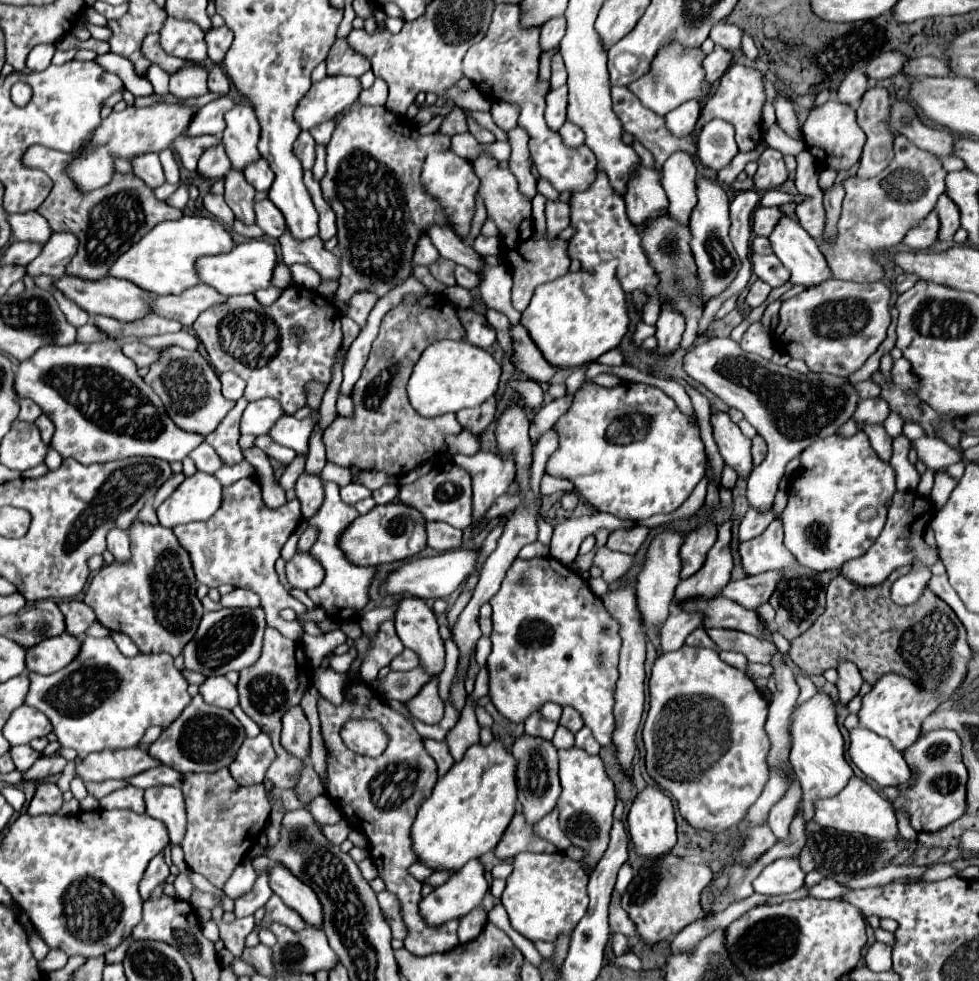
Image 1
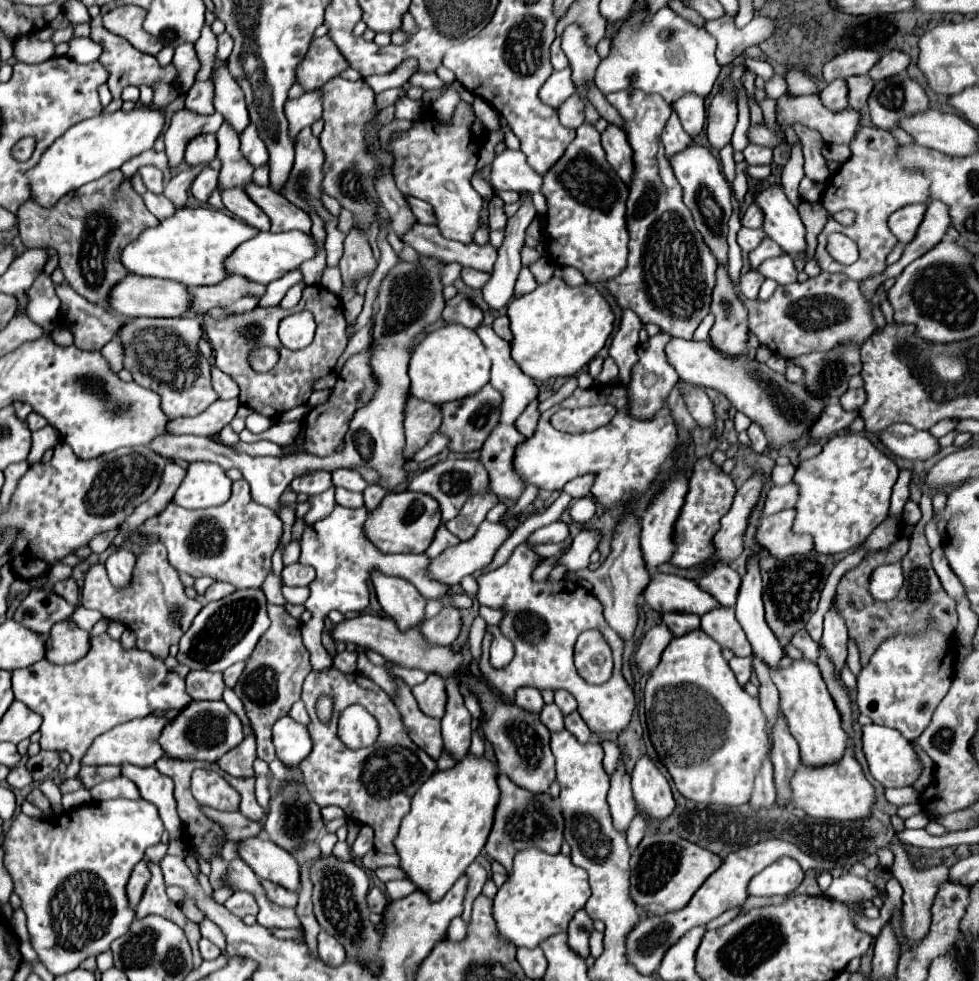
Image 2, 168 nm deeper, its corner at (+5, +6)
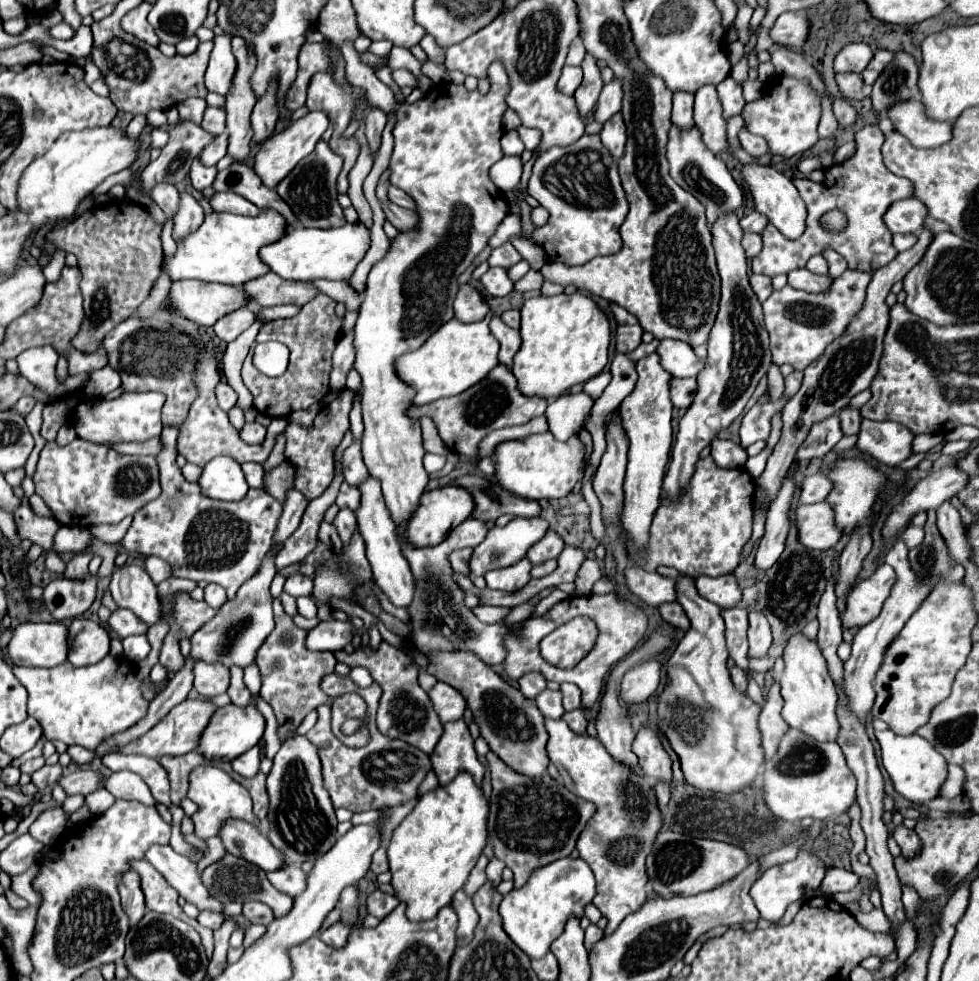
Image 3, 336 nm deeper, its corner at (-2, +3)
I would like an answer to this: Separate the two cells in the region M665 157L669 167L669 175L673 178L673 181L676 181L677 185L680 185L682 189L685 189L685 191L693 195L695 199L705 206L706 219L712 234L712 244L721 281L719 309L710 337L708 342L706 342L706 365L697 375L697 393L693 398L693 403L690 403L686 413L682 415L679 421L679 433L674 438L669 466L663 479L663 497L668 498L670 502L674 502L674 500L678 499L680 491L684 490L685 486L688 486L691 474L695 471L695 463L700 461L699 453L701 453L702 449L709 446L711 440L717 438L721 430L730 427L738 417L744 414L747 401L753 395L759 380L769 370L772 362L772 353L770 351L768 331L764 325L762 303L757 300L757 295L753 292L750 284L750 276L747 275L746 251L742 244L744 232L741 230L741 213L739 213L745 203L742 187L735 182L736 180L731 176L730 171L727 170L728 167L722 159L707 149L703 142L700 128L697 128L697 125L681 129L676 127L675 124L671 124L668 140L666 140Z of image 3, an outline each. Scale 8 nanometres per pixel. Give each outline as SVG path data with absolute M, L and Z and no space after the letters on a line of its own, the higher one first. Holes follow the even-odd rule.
M671 124L665 157L673 181L705 206L708 226L725 213L741 211L745 203L742 187L735 182L722 159L707 149L697 125L681 129Z
M729 212L719 216L710 225L712 244L721 281L721 297L715 324L712 327L708 342L706 342L706 365L697 375L697 393L693 398L693 403L690 403L686 413L682 415L679 421L679 433L674 438L669 466L663 479L662 494L670 502L678 499L680 491L684 490L685 486L688 486L691 474L695 471L695 463L700 461L699 453L701 453L702 449L709 446L711 440L717 438L721 430L730 427L738 417L744 414L747 401L753 395L759 380L765 376L772 362L770 339L767 328L764 325L762 303L757 300L757 295L753 292L750 284L750 276L747 275L746 251L742 244L744 232L741 230L740 218L741 213Z

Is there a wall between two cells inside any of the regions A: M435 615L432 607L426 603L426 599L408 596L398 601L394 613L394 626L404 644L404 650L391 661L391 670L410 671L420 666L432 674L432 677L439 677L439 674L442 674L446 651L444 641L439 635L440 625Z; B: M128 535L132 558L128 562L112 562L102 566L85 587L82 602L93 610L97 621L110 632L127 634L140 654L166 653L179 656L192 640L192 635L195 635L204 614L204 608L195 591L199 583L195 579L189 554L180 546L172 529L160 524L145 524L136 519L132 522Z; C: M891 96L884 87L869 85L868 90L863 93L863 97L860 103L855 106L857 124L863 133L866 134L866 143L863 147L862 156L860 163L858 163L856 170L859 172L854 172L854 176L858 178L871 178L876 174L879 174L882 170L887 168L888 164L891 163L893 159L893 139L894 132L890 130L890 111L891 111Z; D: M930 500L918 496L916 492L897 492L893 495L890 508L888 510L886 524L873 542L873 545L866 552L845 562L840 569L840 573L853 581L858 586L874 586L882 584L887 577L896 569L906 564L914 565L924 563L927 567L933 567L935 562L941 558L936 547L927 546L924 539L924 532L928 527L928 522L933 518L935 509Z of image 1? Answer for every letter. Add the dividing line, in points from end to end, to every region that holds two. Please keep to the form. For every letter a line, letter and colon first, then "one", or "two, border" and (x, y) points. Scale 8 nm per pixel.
A: two, border (404, 648), (409, 647), (414, 651), (418, 656), (420, 665)
B: one
C: one
D: one

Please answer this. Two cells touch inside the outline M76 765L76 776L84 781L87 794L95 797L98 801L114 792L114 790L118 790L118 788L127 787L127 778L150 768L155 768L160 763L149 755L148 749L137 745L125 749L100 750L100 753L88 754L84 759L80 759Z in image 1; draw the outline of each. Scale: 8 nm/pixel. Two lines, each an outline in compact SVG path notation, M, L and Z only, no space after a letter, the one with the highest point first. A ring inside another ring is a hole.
M132 746L125 749L106 749L88 754L76 763L76 776L84 782L123 780L160 765L148 749Z
M110 779L101 782L84 782L85 788L87 788L87 794L96 798L96 800L101 800L104 796L108 796L114 790L118 790L118 788L124 788L128 786L126 779L117 780Z

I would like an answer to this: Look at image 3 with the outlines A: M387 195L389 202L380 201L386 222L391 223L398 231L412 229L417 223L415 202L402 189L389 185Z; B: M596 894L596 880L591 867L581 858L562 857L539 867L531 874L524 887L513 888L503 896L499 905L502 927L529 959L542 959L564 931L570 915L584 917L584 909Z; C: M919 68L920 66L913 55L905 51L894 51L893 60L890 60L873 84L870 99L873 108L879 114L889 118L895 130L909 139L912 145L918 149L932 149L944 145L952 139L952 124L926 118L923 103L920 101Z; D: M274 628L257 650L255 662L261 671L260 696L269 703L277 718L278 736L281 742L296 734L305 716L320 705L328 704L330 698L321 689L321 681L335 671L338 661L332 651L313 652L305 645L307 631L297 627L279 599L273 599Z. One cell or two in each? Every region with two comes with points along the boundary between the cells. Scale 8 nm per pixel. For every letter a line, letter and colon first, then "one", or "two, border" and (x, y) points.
A: two, border (389, 202), (391, 201), (399, 206), (413, 210)
B: one
C: two, border (919, 100), (916, 98), (899, 100), (889, 106), (884, 111), (884, 114)
D: one

